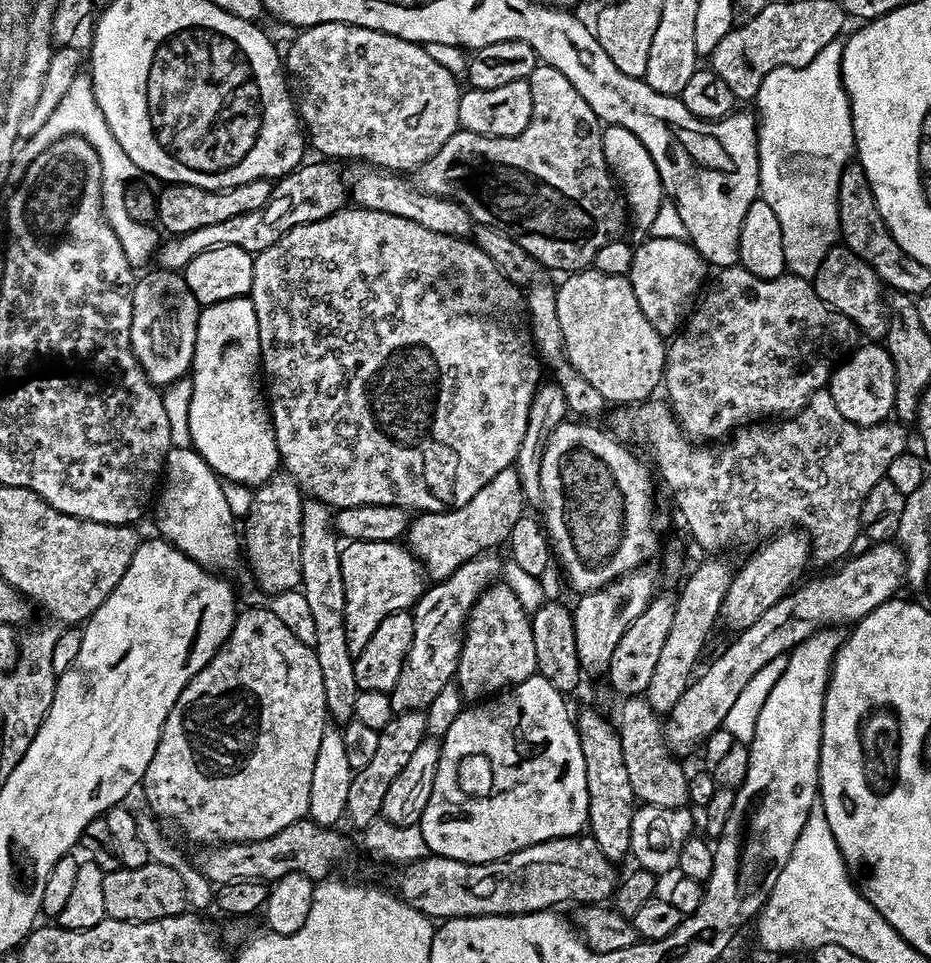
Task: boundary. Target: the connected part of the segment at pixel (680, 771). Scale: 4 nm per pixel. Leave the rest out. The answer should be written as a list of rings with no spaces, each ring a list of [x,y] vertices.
[[[628,698],[623,701],[624,704],[620,708],[620,724],[618,720],[618,731],[620,734],[620,741],[622,742],[622,758],[626,762],[626,774],[630,774],[630,786],[634,786],[634,794],[637,801],[640,804],[653,804],[659,808],[682,808],[688,804],[688,778],[689,773],[684,772],[684,768],[679,764],[677,757],[673,755],[668,746],[668,741],[664,739],[664,724],[662,723],[661,713],[654,711],[650,705],[648,705],[647,699],[644,698]]]

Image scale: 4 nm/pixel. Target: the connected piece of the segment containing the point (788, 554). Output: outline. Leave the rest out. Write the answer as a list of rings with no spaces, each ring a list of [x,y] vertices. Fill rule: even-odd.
[[[799,530],[777,532],[771,540],[763,541],[753,552],[756,553],[741,568],[735,569],[730,590],[726,590],[726,598],[722,598],[719,623],[735,630],[746,629],[758,622],[758,618],[762,618],[762,614],[766,614],[774,602],[787,596],[801,583],[805,575],[804,567],[810,564],[810,541]]]

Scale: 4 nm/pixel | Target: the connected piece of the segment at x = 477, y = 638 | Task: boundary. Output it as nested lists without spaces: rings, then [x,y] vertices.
[[[503,582],[493,584],[480,595],[472,608],[472,613],[468,616],[468,623],[464,626],[464,641],[458,658],[454,683],[462,690],[465,701],[480,702],[511,688],[514,684],[526,682],[526,678],[537,675],[537,662],[530,613],[523,608],[521,602],[518,602],[518,597],[510,586]]]

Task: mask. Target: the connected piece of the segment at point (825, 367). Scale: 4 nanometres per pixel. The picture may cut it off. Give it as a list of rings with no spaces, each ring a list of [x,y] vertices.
[[[739,266],[719,269],[715,275],[716,281],[713,284],[711,281],[707,285],[706,291],[699,297],[695,307],[691,309],[690,315],[685,319],[680,331],[671,337],[664,353],[662,388],[663,391],[668,391],[666,400],[673,414],[676,415],[676,421],[680,423],[681,430],[693,442],[723,441],[725,437],[735,433],[741,426],[747,425],[749,422],[759,421],[756,419],[759,418],[760,412],[784,412],[780,414],[800,412],[808,405],[813,394],[821,391],[828,381],[831,380],[832,370],[836,367],[841,353],[851,353],[858,344],[858,333],[856,327],[850,322],[850,318],[846,318],[842,313],[834,311],[826,302],[822,302],[822,298],[818,298],[816,288],[812,285],[811,279],[785,274],[773,280],[763,280]]]

